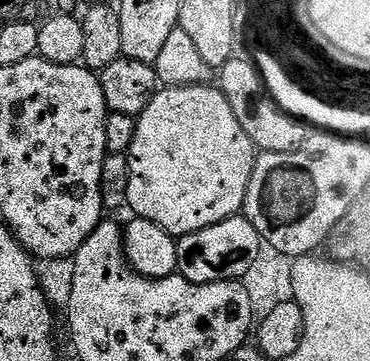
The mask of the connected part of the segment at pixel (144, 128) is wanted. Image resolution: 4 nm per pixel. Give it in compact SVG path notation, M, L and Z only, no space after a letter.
M197 84L196 86L180 86L179 88L171 88L169 86L163 87L155 96L152 98L152 102L148 102L148 110L144 110L137 116L138 125L136 126L136 138L132 138L132 146L128 153L130 158L130 177L128 178L128 198L126 203L129 211L134 211L133 215L140 220L147 220L148 222L156 222L156 226L160 226L170 236L175 238L180 236L187 236L192 234L196 230L204 230L208 226L212 226L216 222L224 222L229 216L237 216L243 211L245 206L245 195L248 194L249 183L252 181L253 166L256 157L256 149L254 143L248 138L248 134L244 134L244 130L240 126L239 120L236 118L236 114L232 114L232 106L228 106L228 98L224 98L221 88L217 86L211 86L210 84Z

